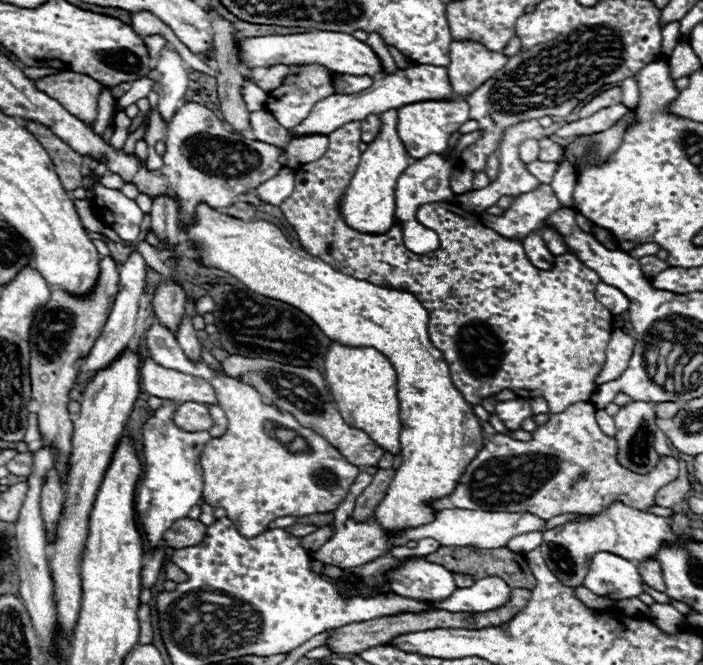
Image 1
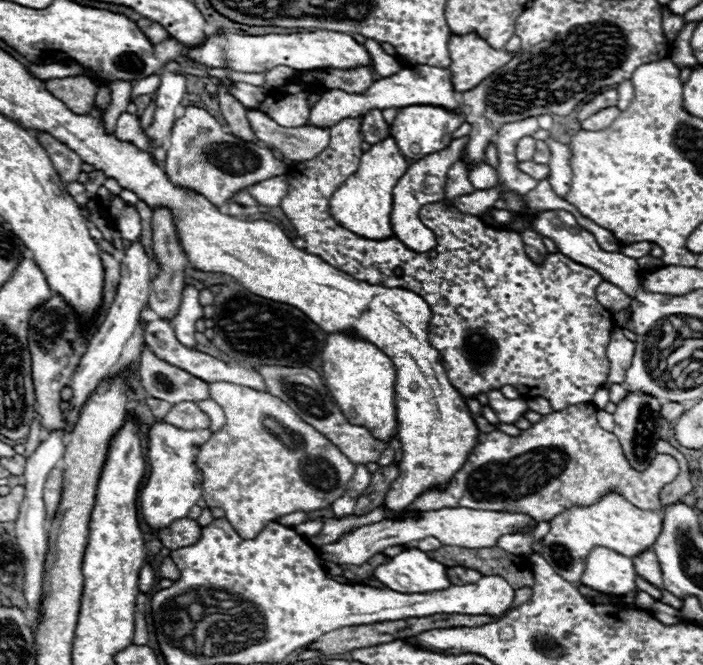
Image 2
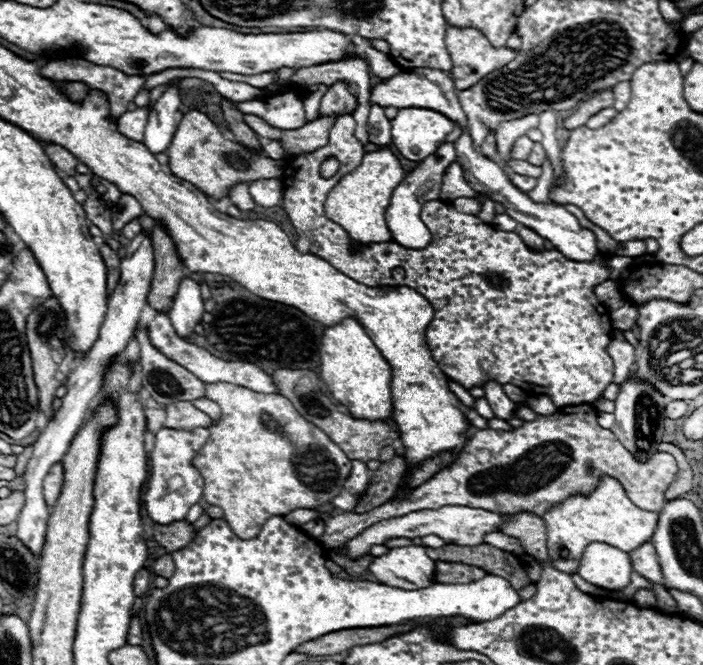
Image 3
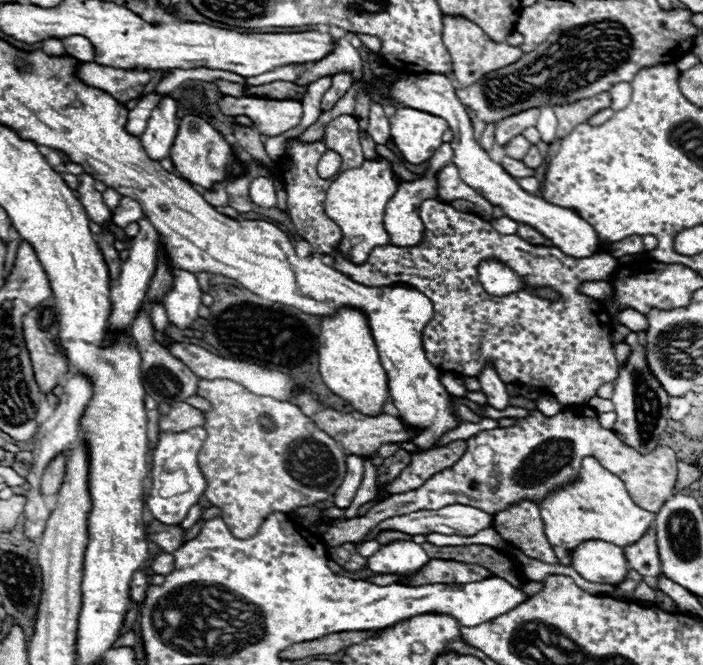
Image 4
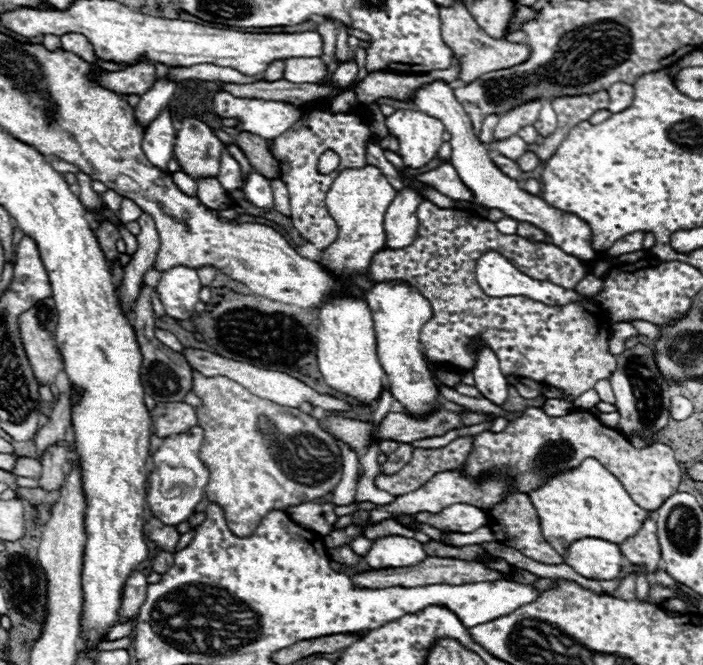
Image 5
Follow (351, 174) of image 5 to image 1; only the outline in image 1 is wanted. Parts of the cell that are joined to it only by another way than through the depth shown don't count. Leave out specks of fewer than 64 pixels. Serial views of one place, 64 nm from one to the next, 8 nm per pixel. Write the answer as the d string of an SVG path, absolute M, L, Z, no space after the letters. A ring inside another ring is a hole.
M386 110L380 116L382 122L382 130L376 136L376 140L372 140L368 144L368 150L362 152L358 170L354 174L354 178L350 180L348 188L344 190L342 200L338 202L338 210L344 218L344 222L364 234L384 234L392 228L394 224L394 210L396 210L396 198L394 198L394 188L396 188L396 180L400 178L400 174L412 164L412 158L408 158L398 132L396 132L396 122L398 122L398 114L396 110Z

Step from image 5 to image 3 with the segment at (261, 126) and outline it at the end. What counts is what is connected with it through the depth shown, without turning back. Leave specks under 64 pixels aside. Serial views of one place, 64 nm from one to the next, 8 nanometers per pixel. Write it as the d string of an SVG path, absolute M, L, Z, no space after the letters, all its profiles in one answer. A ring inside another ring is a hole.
M296 90L284 92L282 96L268 96L266 100L248 100L234 104L242 114L260 116L264 122L280 130L296 130L306 124L302 98Z

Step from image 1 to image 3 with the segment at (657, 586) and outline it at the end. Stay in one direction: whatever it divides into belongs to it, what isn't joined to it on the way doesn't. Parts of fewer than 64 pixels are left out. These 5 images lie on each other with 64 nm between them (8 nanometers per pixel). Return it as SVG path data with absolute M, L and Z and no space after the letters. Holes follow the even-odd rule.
M652 540L644 542L642 546L634 548L632 552L628 552L630 556L630 562L632 562L632 568L648 578L650 582L654 584L662 584L662 570L660 570L660 564L658 564L658 556L656 556L656 550L654 550L654 544Z

